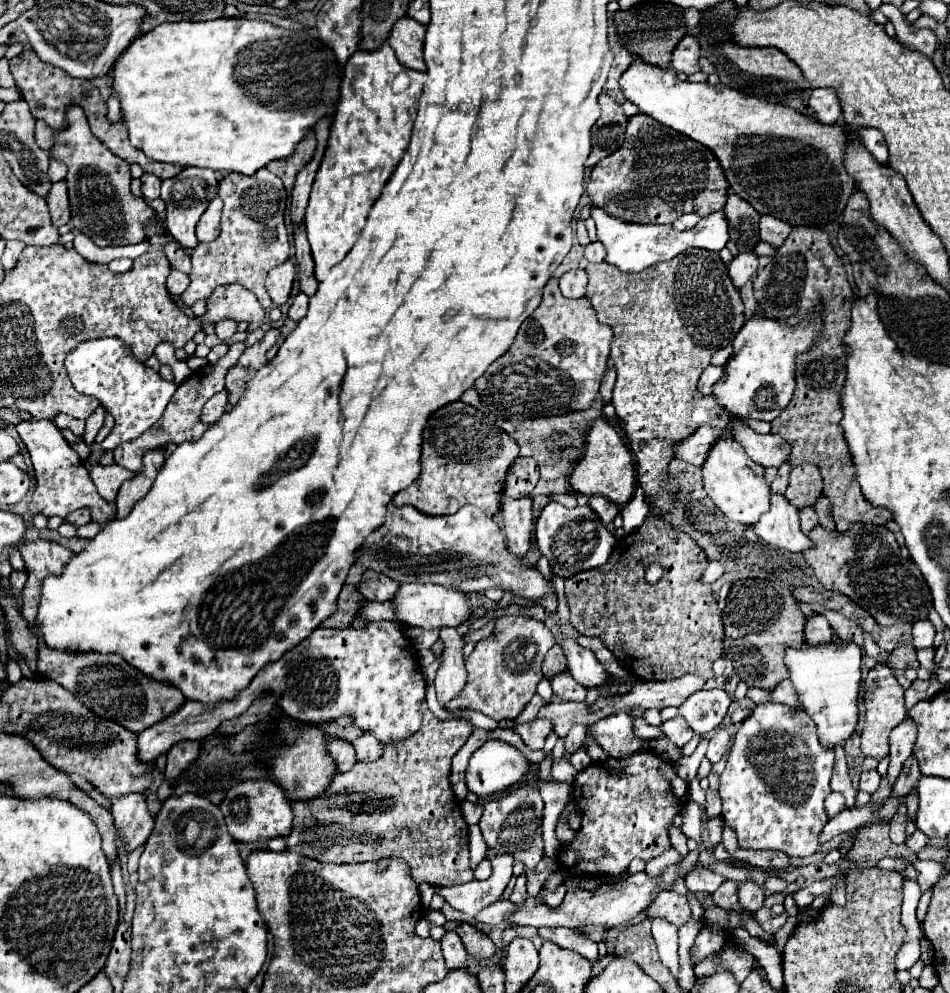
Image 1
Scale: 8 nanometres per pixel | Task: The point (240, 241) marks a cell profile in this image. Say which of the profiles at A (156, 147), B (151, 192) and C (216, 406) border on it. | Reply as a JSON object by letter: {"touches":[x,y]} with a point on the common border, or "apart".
{"A":{"touches":[243,174]},"B":"apart","C":"apart"}

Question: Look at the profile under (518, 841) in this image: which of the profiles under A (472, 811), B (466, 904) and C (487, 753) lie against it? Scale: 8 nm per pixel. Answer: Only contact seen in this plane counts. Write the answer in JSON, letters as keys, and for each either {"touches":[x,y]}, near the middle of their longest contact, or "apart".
{"A":{"touches":[482,812]},"B":{"touches":[501,852]},"C":{"touches":[504,791]}}

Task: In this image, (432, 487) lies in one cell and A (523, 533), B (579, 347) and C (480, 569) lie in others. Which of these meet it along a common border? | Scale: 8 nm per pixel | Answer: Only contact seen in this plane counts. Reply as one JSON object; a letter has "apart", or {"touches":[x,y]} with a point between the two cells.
{"A":{"touches":[500,502]},"B":{"touches":[493,416]},"C":{"touches":[445,514]}}

